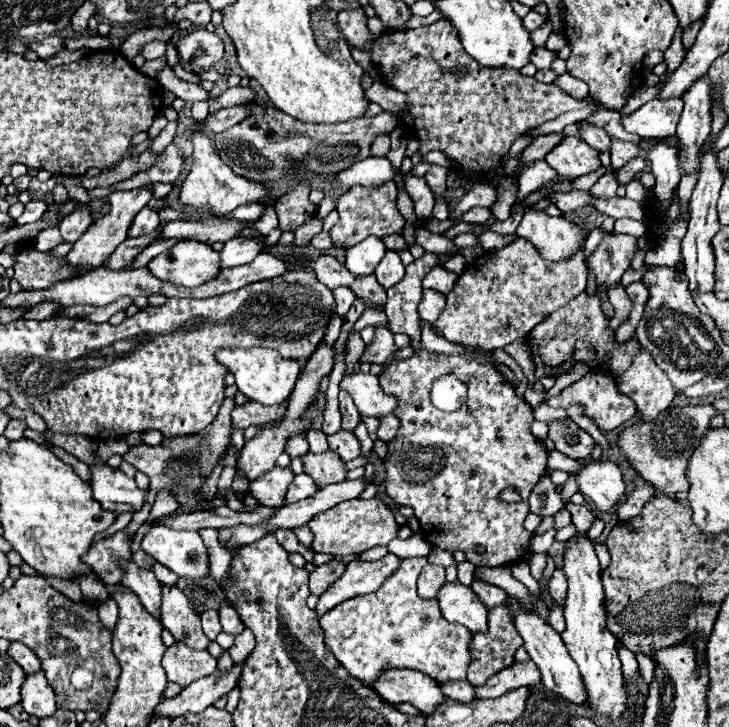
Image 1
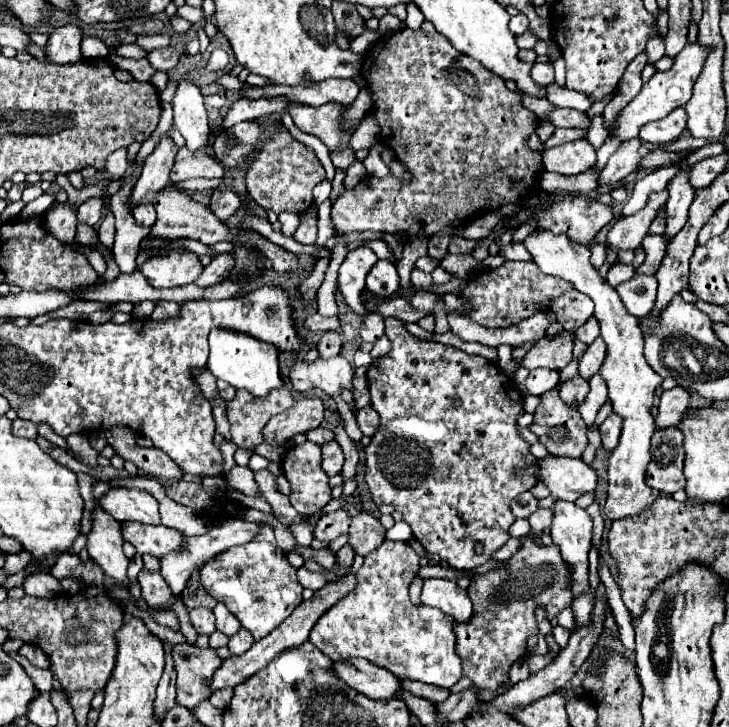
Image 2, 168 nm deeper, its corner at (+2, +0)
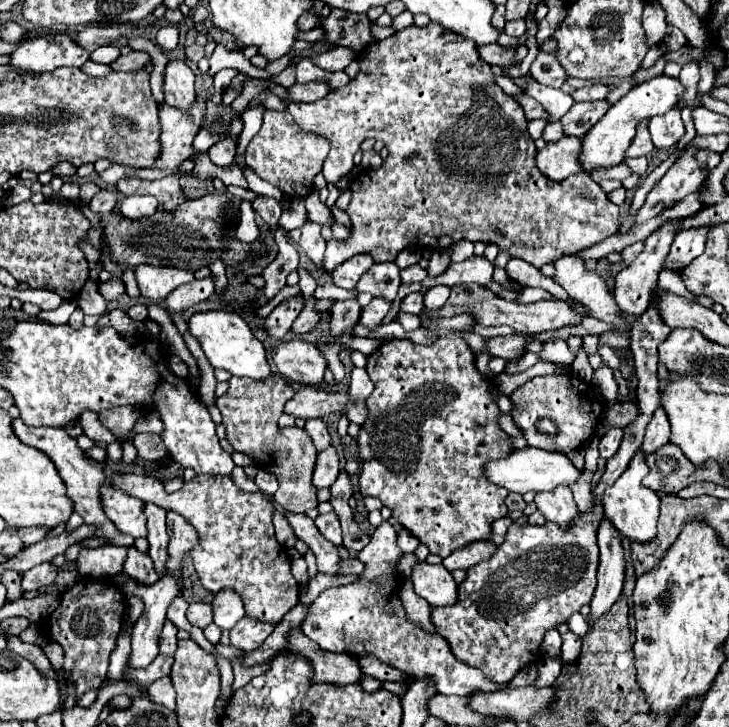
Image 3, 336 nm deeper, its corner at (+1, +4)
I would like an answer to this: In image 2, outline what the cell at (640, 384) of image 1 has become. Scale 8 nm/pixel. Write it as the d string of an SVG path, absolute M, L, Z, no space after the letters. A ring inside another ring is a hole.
M534 231L526 237L524 245L532 253L534 263L540 267L542 273L568 281L576 291L588 295L596 305L594 317L600 323L600 337L606 343L606 359L600 367L600 375L608 385L608 395L614 413L618 413L624 419L620 445L618 449L614 449L608 461L608 499L604 505L604 513L610 521L640 515L658 497L658 491L646 485L644 473L646 465L650 463L650 439L654 433L654 417L650 415L650 407L654 403L654 391L662 383L662 377L654 373L644 359L644 335L638 327L638 319L626 313L622 299L614 291L614 287L610 287L608 281L600 277L598 269L592 267L588 247L574 245L568 237L554 237L546 231Z

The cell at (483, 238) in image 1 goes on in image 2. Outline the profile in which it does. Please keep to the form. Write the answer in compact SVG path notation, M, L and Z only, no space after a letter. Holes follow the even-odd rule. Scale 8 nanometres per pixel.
M508 243L506 247L500 249L500 255L506 261L532 261L532 255L526 251L526 247L522 243Z

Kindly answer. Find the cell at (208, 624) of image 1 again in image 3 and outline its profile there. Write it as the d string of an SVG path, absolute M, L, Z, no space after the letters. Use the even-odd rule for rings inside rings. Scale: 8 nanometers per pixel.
M191 603L187 609L187 619L191 625L205 629L213 623L213 607L209 603Z

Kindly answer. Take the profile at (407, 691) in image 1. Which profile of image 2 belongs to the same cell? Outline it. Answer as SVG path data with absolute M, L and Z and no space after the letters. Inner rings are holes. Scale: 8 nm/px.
M362 659L332 663L334 675L370 699L390 699L402 691L398 677L390 671Z

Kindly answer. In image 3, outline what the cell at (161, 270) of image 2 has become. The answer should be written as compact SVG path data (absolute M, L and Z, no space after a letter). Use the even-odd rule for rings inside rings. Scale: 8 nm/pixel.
M139 265L135 267L137 285L141 295L151 301L163 301L167 293L177 289L183 283L195 279L195 273L189 269L171 269L171 267L153 267L153 265Z

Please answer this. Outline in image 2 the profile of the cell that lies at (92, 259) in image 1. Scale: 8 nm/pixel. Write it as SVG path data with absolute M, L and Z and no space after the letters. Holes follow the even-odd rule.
M162 133L156 149L144 161L142 175L132 191L132 197L130 197L130 207L138 205L138 201L142 201L148 193L150 195L158 193L170 183L170 171L174 167L176 153L178 153L178 147L170 139L170 135Z

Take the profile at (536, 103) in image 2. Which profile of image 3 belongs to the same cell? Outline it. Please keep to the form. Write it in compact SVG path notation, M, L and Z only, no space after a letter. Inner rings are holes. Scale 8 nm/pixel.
M495 77L495 81L497 81L497 85L503 89L503 91L507 91L509 95L521 95L523 93L523 89L521 87L517 87L515 83L513 83L513 79L507 79L507 77Z

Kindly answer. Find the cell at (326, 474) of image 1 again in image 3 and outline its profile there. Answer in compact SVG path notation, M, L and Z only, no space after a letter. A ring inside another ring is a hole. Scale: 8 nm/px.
M277 375L265 381L255 381L249 377L231 377L227 393L217 399L217 407L223 415L227 439L235 447L235 451L253 457L257 469L267 469L277 475L279 489L275 493L275 501L287 511L305 513L319 505L317 489L315 485L311 485L317 449L307 431L303 429L287 427L279 431L278 420L284 412L287 399L291 399L293 393L293 387Z

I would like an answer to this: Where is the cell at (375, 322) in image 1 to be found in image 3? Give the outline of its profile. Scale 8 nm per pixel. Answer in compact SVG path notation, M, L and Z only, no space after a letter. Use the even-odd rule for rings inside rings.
M313 419L313 421L307 421L305 423L305 431L311 435L317 451L323 451L329 447L331 443L331 437L329 437L329 431L327 431L327 425L321 421L321 419Z

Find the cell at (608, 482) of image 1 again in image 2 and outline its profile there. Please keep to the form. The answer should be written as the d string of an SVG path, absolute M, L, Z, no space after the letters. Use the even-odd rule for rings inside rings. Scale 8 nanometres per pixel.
M548 455L536 465L536 479L550 489L550 495L554 499L576 501L580 495L596 489L596 471L582 459Z

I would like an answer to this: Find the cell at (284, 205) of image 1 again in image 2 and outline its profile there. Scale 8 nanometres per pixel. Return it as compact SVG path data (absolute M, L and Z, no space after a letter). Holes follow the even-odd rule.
M278 127L278 131L260 147L254 159L248 163L246 187L250 197L264 209L272 209L274 213L292 211L296 215L306 213L314 199L312 189L324 181L324 167L314 155L310 147L296 141L286 127Z

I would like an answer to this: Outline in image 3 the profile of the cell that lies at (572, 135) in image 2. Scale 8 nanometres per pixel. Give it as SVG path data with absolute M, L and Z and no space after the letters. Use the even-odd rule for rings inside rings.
M607 101L597 103L573 103L573 107L561 117L563 133L571 137L583 137L609 109Z

